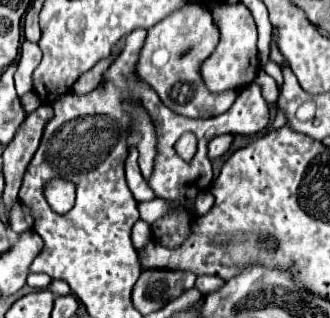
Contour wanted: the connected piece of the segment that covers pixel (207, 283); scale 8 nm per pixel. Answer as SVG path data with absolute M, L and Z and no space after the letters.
M199 276L195 288L197 288L203 296L207 296L207 294L219 290L223 284L225 284L225 282L223 282L219 276Z

